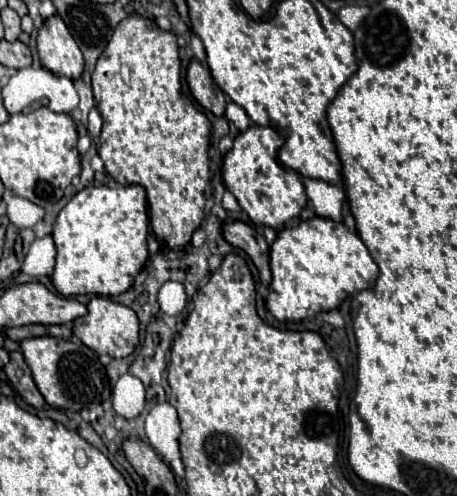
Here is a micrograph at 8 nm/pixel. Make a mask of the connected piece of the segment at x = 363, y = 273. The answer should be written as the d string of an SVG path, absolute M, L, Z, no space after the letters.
M319 216L311 220L317 220L317 228L309 226L309 222L285 228L271 246L273 282L269 286L267 310L277 320L295 322L335 310L347 296L373 288L377 280L379 268L357 234L349 232L341 222Z

